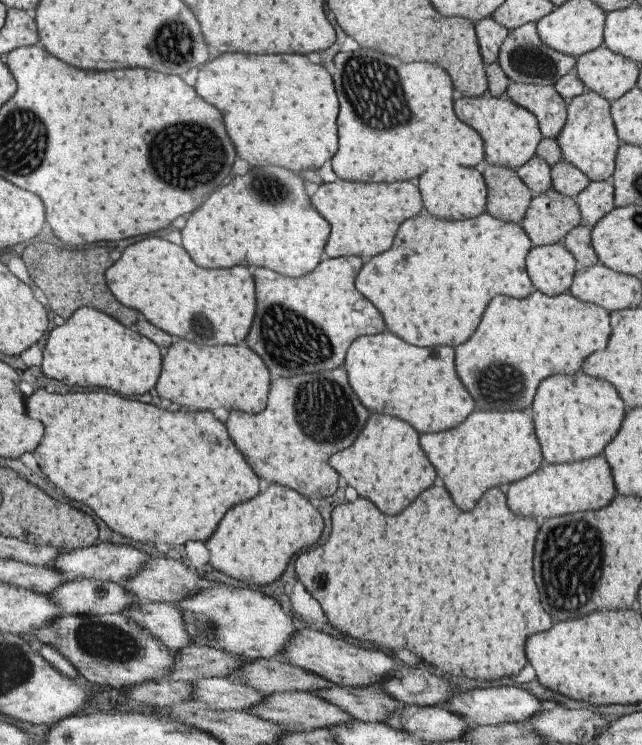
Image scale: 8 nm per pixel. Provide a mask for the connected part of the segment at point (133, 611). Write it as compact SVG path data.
M140 602L122 612L127 619L134 620L141 628L176 652L192 643L188 635L182 610L171 603Z

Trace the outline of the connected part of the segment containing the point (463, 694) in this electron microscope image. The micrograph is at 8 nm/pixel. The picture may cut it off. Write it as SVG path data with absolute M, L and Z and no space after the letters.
M500 686L500 688L476 688L463 690L454 694L453 698L445 704L453 714L462 716L470 727L483 725L498 725L505 723L520 723L533 718L533 715L543 710L543 701L539 700L518 686Z

